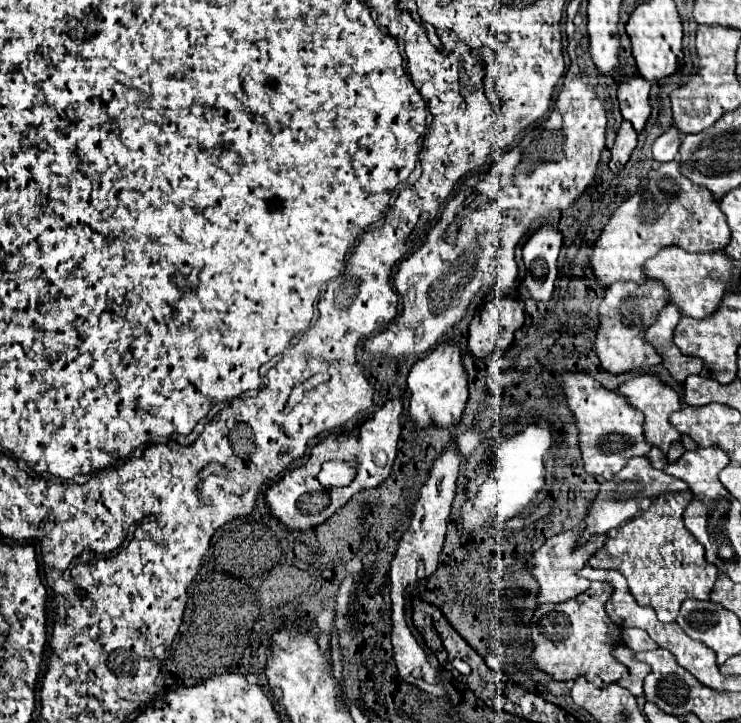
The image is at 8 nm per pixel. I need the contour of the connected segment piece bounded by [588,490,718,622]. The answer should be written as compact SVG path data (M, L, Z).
M690 490L660 494L646 512L640 512L636 518L620 526L616 536L606 538L606 544L594 552L588 562L592 568L622 572L630 584L630 594L634 600L640 606L654 608L658 620L662 622L674 622L680 604L688 598L708 600L708 594L718 578L718 568L706 562L702 544L684 526L682 514L690 500Z

